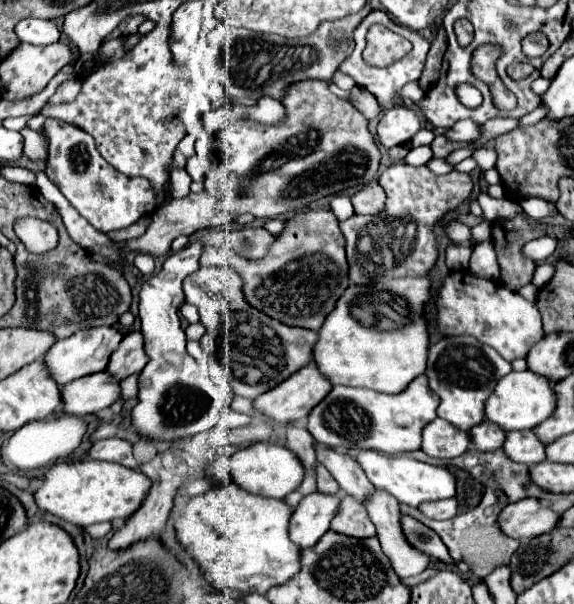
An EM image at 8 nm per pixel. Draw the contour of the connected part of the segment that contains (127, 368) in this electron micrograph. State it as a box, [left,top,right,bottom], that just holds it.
[105,332,147,382]

